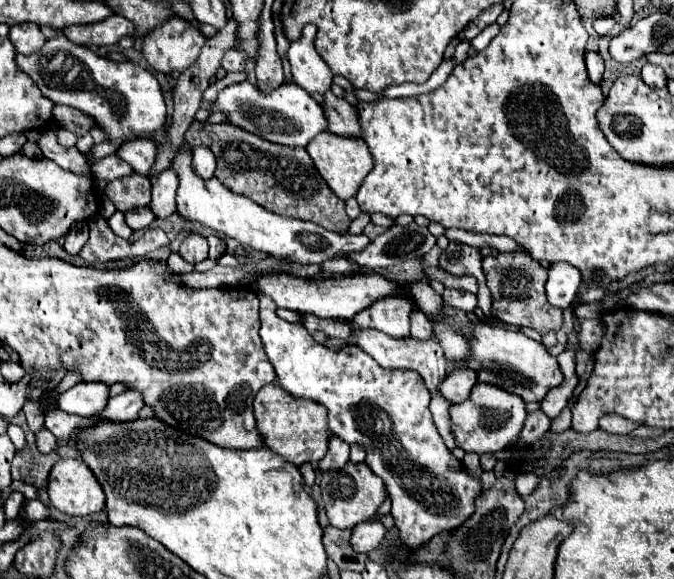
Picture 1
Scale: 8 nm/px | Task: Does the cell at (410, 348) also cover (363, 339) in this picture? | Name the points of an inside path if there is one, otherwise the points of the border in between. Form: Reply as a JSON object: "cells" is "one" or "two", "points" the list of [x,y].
{"cells":"one","points":[[386,342]]}

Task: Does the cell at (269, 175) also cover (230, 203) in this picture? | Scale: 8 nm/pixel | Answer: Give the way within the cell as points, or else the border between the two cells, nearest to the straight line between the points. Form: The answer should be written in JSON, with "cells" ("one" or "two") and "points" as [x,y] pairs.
{"cells":"two","points":[[215,176],[226,189],[251,199],[254,203],[258,203],[258,205],[276,215],[302,219],[302,221],[311,221],[328,230]]}

